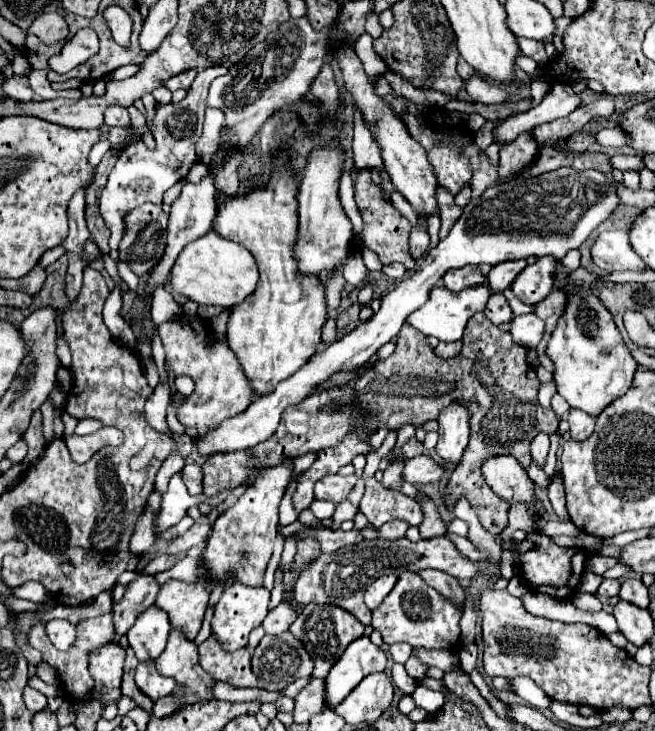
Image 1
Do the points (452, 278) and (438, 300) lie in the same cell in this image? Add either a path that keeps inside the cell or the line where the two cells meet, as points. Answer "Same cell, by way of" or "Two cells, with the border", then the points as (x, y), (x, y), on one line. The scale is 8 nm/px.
Two cells, with the border (445, 285), (455, 292), (460, 292), (465, 288), (470, 288), (486, 281)

